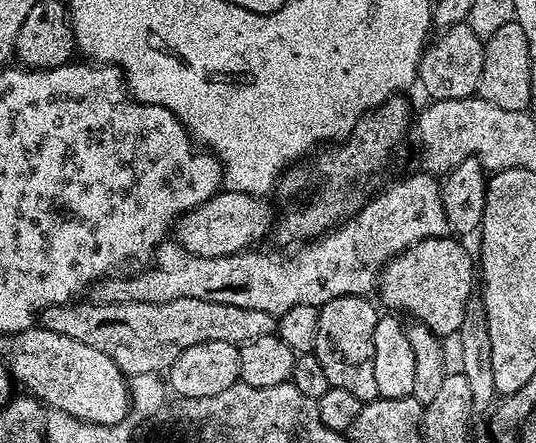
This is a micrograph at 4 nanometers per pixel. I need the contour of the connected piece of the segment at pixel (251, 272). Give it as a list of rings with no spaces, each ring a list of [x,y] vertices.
[[[420,174],[391,184],[374,199],[372,196],[350,219],[324,235],[294,246],[294,251],[246,249],[227,257],[199,257],[187,253],[176,241],[166,241],[154,250],[153,267],[146,266],[141,269],[146,271],[138,275],[98,279],[91,288],[92,298],[99,303],[166,303],[195,297],[280,317],[287,309],[295,309],[295,305],[320,309],[335,297],[368,296],[376,288],[385,264],[399,252],[449,231],[440,182],[432,174]]]

